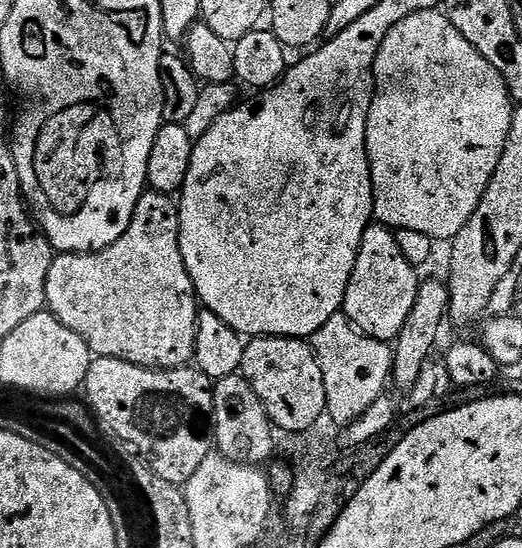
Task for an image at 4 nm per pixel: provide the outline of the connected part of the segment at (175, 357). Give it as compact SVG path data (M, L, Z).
M147 191L138 201L132 223L116 243L104 247L95 253L58 253L54 258L52 267L48 271L46 280L46 309L53 313L54 318L68 331L76 331L80 339L90 348L94 357L111 357L112 359L124 359L124 363L139 365L145 369L180 369L189 366L194 360L194 348L196 347L196 331L198 330L198 315L200 302L198 292L194 290L192 279L188 275L188 267L184 263L184 255L180 255L180 219L178 218L178 201L173 196Z

